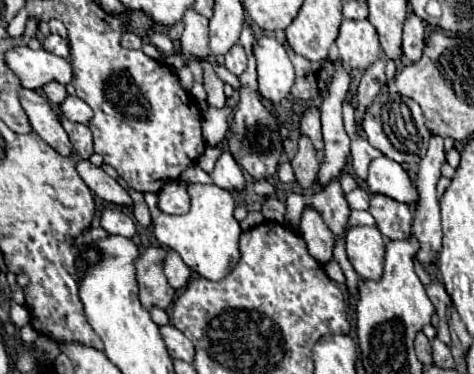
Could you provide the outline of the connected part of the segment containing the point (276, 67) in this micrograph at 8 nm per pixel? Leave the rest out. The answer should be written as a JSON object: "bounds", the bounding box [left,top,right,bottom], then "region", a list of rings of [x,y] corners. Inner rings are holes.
{"bounds":[253,36,295,102],"region":[[[261,36],[253,46],[253,54],[257,58],[261,96],[271,102],[287,98],[295,82],[295,70],[285,46],[273,36]]]}

